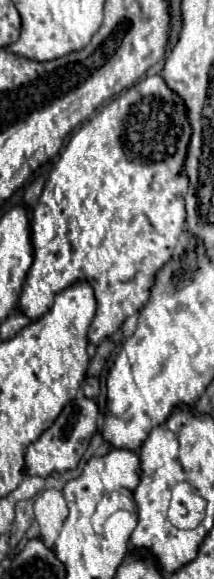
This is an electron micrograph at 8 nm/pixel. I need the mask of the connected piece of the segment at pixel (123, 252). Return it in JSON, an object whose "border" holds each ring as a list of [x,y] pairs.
{"border":[[[160,74],[146,76],[124,94],[116,96],[74,132],[32,210],[34,264],[26,276],[18,302],[28,318],[36,320],[46,314],[60,290],[78,280],[88,280],[98,302],[88,336],[90,342],[98,344],[102,338],[114,334],[138,306],[148,302],[154,274],[170,260],[178,236],[184,230],[184,194],[188,192],[188,178],[182,170],[190,136],[192,126],[184,100],[174,90],[168,90]]]}

